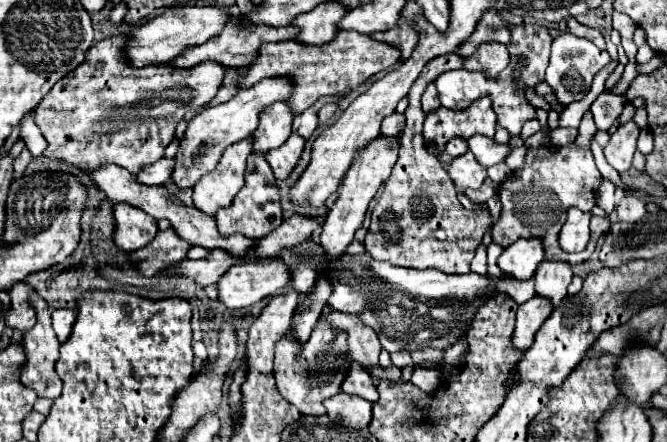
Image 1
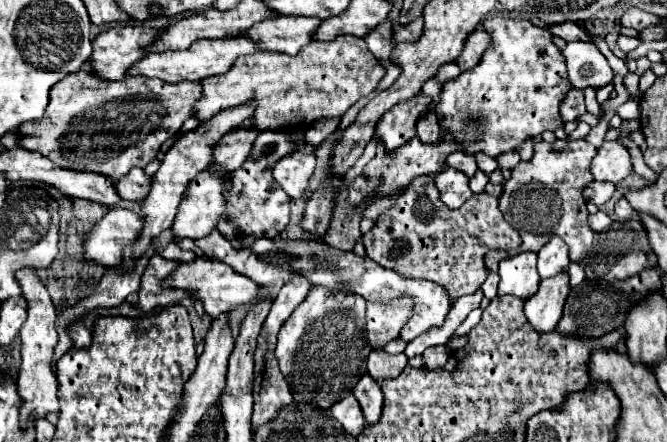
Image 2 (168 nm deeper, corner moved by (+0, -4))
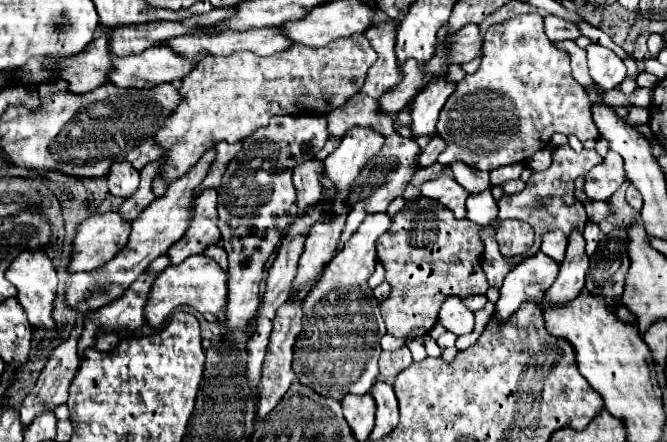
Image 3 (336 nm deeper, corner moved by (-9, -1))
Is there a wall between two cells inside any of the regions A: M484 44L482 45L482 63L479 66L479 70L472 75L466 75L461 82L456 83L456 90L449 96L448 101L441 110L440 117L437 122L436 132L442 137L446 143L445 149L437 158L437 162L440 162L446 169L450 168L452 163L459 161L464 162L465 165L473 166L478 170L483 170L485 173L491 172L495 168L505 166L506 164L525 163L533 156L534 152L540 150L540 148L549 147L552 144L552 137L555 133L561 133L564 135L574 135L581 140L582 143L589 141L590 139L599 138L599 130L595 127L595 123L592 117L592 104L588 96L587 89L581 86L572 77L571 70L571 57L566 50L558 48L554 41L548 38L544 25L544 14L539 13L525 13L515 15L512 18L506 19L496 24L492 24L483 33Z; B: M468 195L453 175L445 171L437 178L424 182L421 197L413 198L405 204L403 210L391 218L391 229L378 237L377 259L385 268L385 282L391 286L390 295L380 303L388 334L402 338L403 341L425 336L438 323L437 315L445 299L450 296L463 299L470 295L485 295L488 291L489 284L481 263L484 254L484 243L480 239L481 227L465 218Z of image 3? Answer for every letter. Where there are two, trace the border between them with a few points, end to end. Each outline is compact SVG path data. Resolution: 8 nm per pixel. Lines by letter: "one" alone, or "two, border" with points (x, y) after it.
A: one
B: two, border (421, 196), (424, 195), (445, 205), (459, 218), (464, 217)

